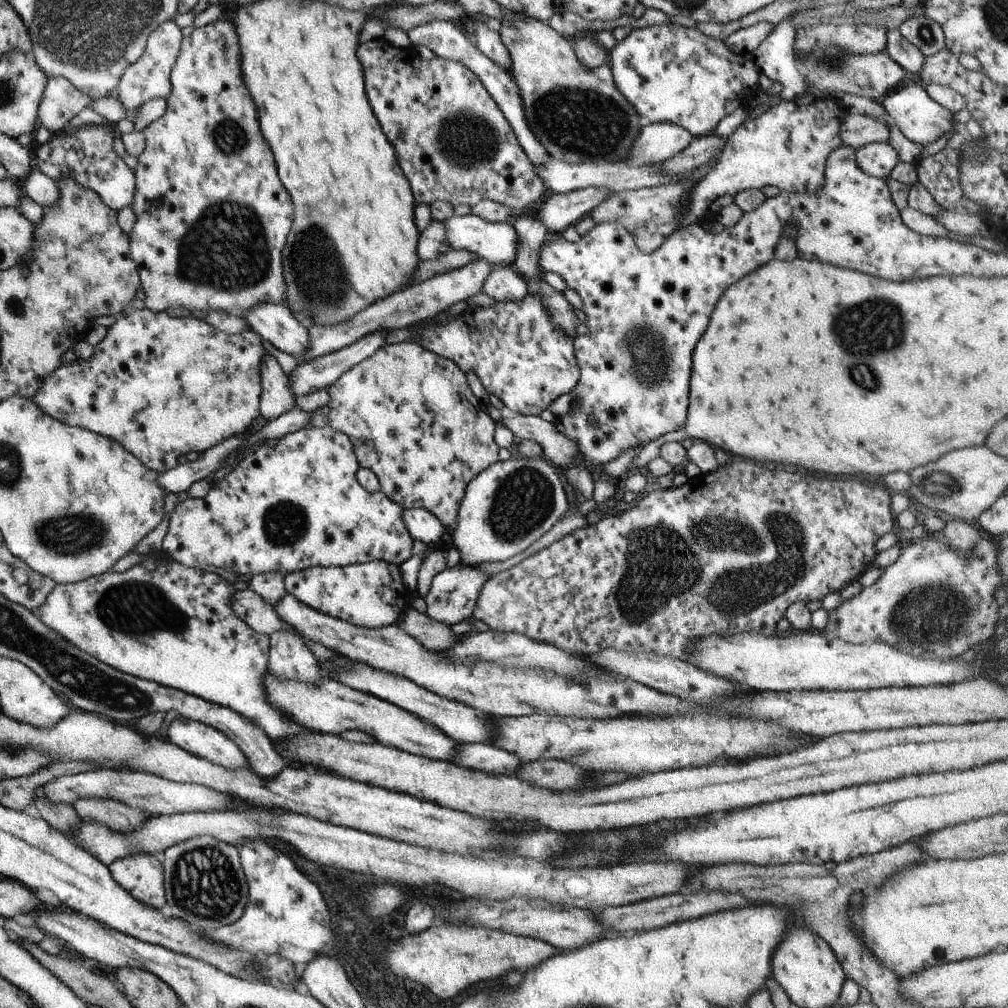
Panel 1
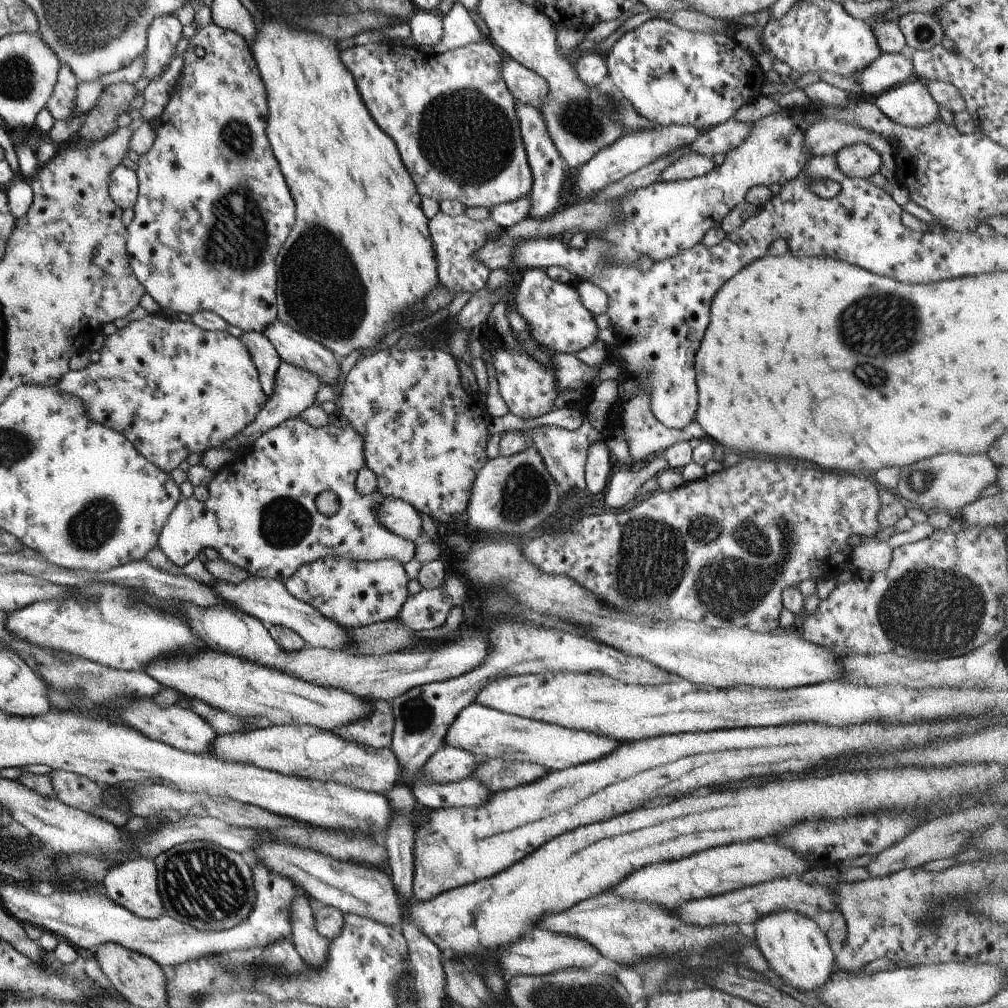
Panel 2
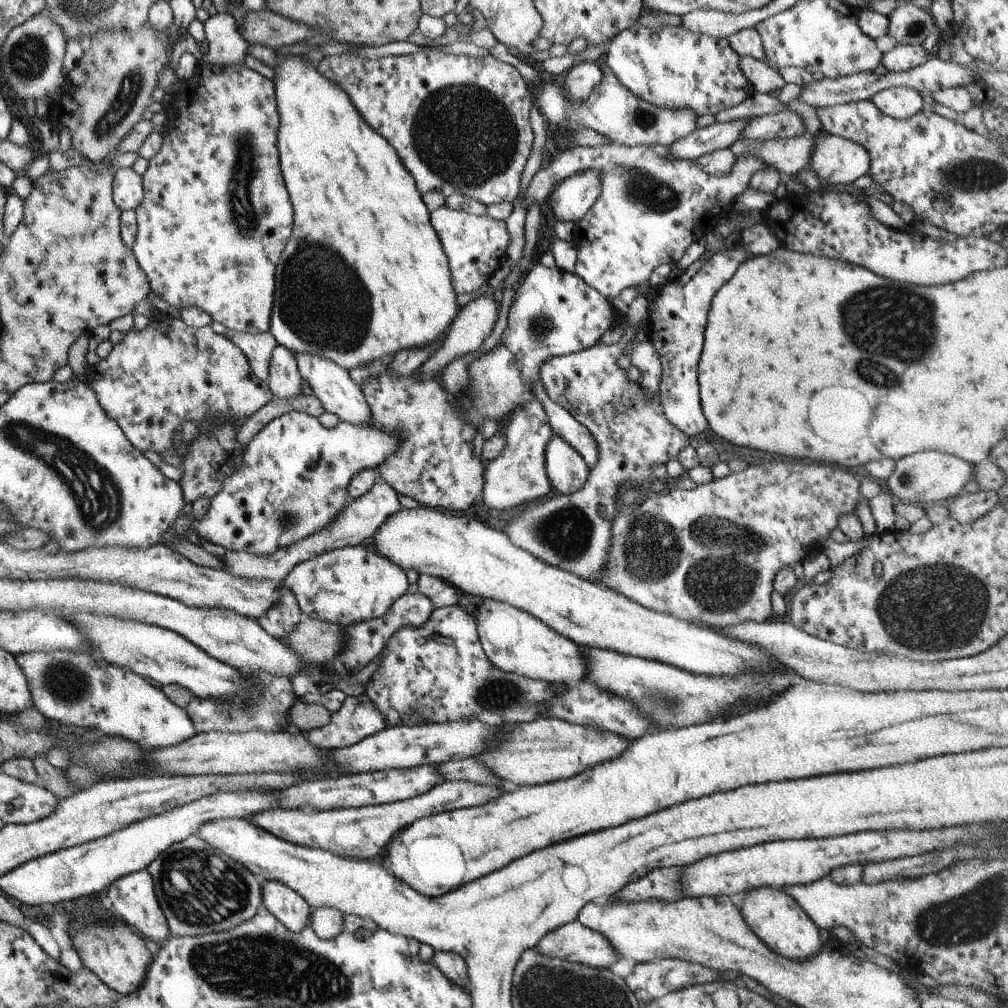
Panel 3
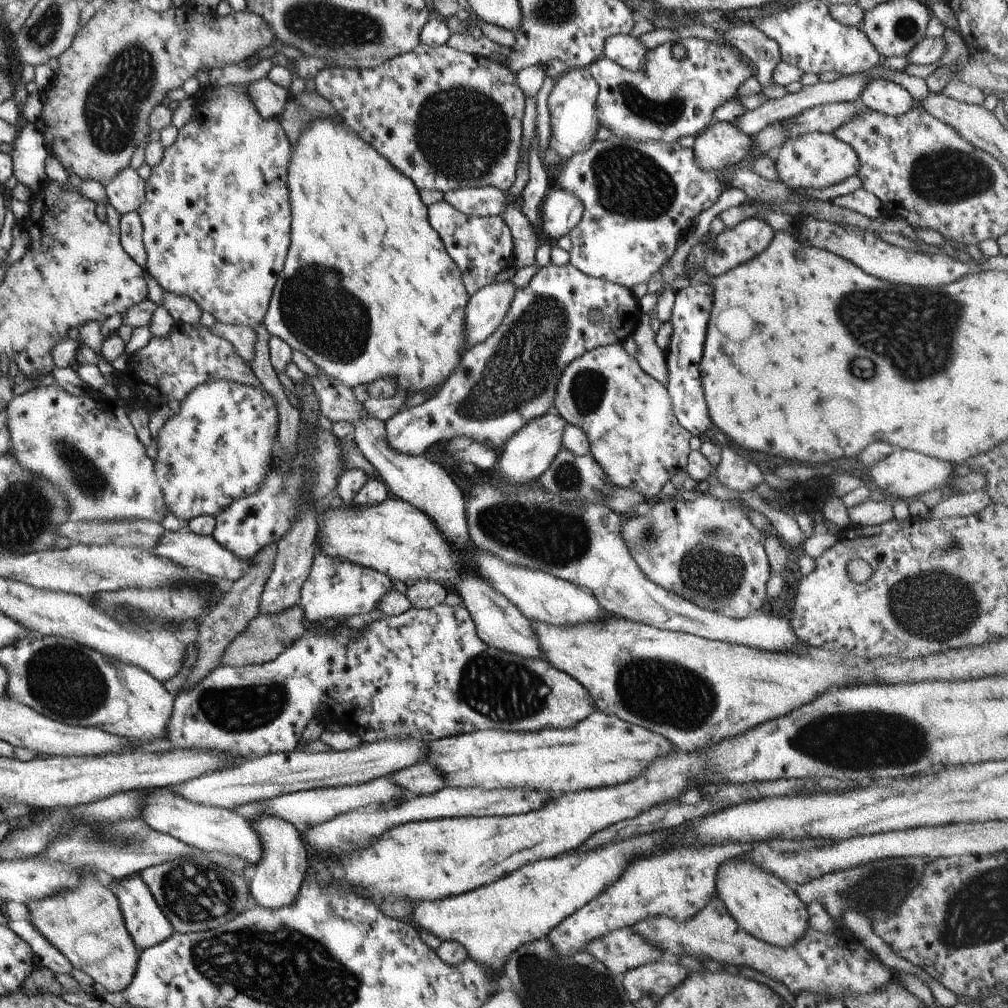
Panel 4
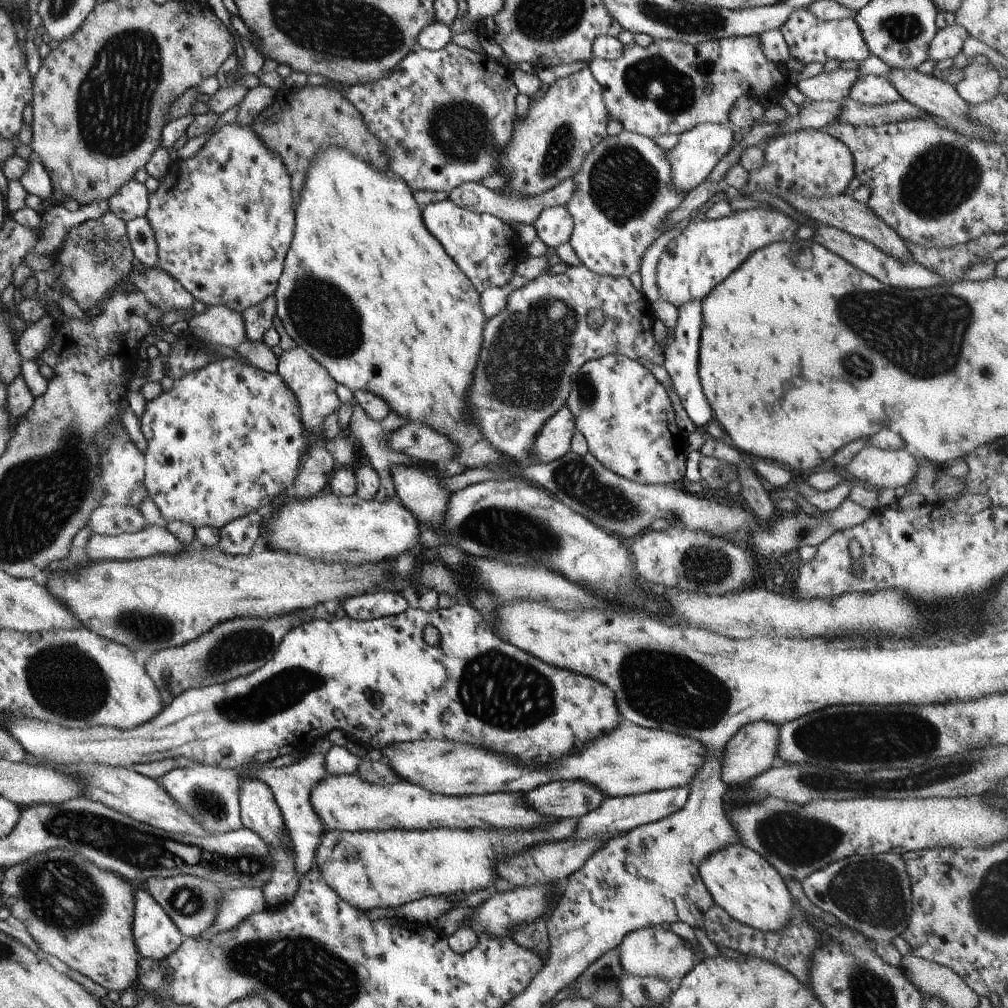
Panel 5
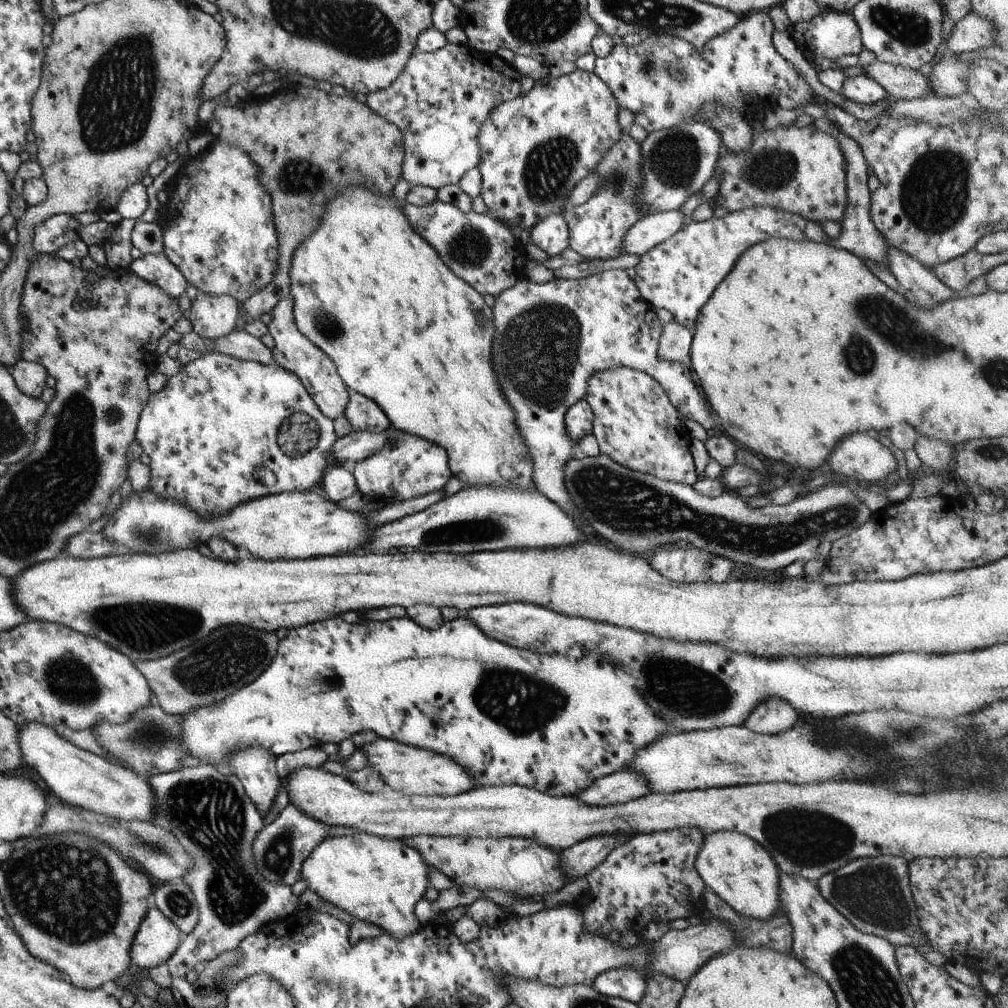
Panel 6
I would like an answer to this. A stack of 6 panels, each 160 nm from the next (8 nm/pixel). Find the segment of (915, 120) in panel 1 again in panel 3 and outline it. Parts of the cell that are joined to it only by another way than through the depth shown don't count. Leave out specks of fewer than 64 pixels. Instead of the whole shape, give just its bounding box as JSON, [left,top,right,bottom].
[871,87,927,120]

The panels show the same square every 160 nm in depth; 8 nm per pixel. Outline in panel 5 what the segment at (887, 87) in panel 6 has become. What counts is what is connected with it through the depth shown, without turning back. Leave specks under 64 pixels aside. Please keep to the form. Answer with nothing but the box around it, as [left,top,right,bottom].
[887,69,995,141]

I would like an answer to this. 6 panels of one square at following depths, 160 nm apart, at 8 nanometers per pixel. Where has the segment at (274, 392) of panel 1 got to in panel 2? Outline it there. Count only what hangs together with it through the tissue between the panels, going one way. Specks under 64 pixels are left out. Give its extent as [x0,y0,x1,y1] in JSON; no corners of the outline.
[238,331,282,398]

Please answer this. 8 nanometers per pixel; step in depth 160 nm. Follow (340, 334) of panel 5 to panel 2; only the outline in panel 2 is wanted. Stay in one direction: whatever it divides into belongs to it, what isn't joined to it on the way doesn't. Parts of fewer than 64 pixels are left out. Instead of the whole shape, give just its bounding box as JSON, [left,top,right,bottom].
[249,16,438,358]

